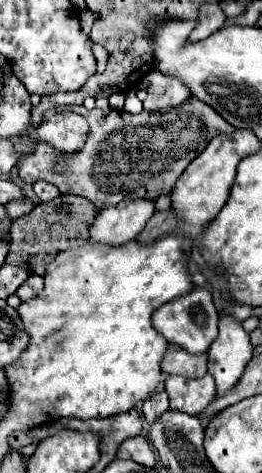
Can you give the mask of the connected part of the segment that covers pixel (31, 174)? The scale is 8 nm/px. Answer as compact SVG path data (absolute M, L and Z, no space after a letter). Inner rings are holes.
M189 96L181 106L159 112L143 110L139 114L129 114L111 108L87 110L85 106L57 106L55 110L49 110L45 118L61 110L79 112L89 120L91 132L85 148L73 156L65 156L39 142L31 154L25 154L23 160L19 160L19 176L27 184L45 180L55 184L61 194L77 194L93 200L97 210L115 206L125 198L157 200L159 196L169 194L183 170L207 148L215 136L233 132L229 122L225 122L209 104L203 104L193 96ZM57 158L65 158L65 170L59 174L51 170Z

